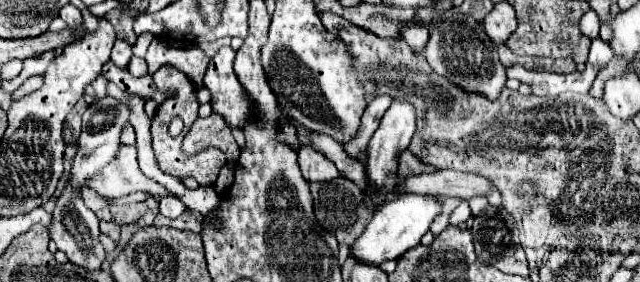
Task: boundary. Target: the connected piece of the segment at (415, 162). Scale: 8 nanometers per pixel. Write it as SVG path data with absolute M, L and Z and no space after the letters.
M406 150L402 156L400 156L400 176L404 180L404 176L408 174L422 174L422 172L436 172L434 166L428 166L428 164L422 164L410 150Z

